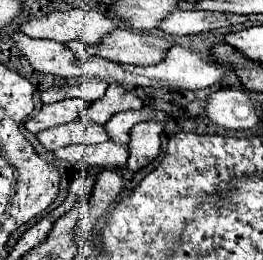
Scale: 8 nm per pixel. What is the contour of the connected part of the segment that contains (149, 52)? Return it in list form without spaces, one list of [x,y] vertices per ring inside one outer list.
[[[114,29],[102,43],[90,47],[82,39],[72,39],[64,43],[78,57],[102,57],[122,65],[150,65],[160,63],[166,57],[166,51],[172,47],[172,41],[162,39],[154,33],[142,33],[134,29]]]

